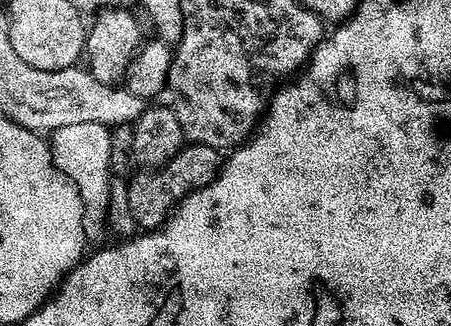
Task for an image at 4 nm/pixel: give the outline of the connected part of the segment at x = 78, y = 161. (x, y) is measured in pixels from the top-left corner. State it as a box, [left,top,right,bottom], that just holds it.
[52,123,111,242]

